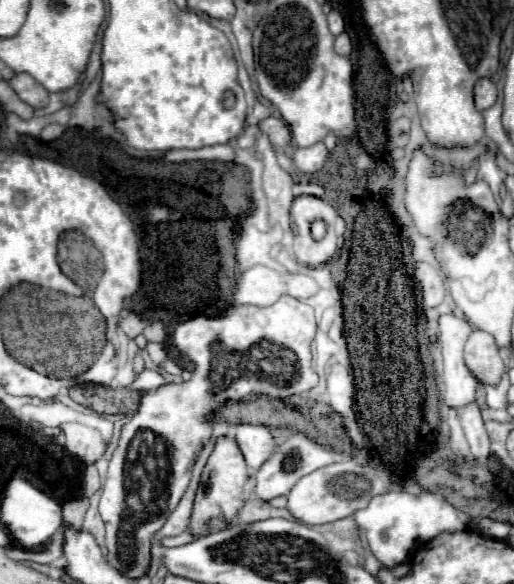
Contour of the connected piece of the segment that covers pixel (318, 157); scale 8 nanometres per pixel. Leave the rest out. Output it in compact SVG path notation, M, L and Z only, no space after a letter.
M316 142L308 148L296 148L292 158L294 158L294 164L300 172L314 174L324 166L324 162L328 158L328 150L326 150L324 142Z

